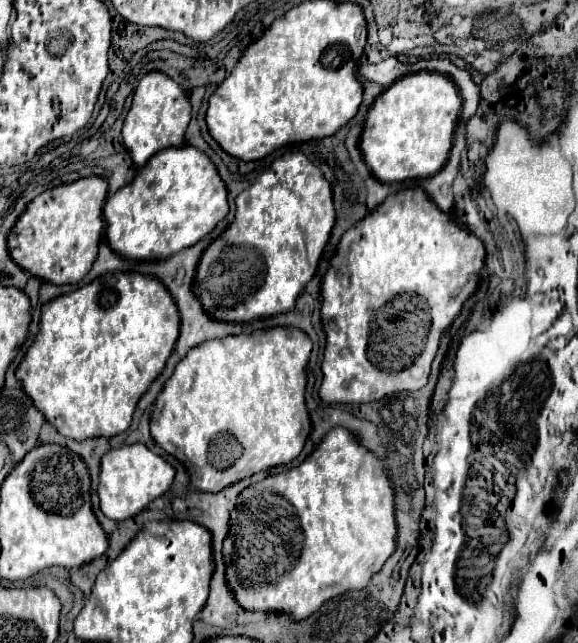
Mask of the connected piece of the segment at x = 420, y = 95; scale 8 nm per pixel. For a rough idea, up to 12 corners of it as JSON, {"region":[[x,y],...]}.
{"region":[[414,73],[374,101],[360,139],[382,183],[446,165],[462,97]]}

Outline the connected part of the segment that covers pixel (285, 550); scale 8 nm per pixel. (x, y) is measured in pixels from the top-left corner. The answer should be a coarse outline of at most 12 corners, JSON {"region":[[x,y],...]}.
{"region":[[334,427],[250,485],[240,605],[304,619],[396,549],[388,469]]}

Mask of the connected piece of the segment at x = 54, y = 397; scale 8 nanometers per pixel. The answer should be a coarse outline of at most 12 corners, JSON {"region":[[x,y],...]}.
{"region":[[106,275],[42,307],[16,377],[64,437],[114,437],[180,311]]}

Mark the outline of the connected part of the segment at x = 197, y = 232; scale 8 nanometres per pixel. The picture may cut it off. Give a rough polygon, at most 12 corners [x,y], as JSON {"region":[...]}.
{"region":[[162,149],[104,205],[110,247],[168,259],[228,215],[206,153]]}

